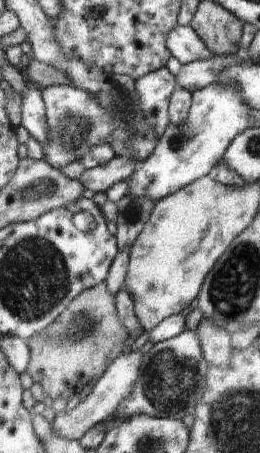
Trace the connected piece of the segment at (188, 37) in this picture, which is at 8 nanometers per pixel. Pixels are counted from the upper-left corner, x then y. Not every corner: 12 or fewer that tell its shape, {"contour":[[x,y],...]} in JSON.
{"contour":[[190,25],[175,26],[166,43],[182,64],[213,54]]}

